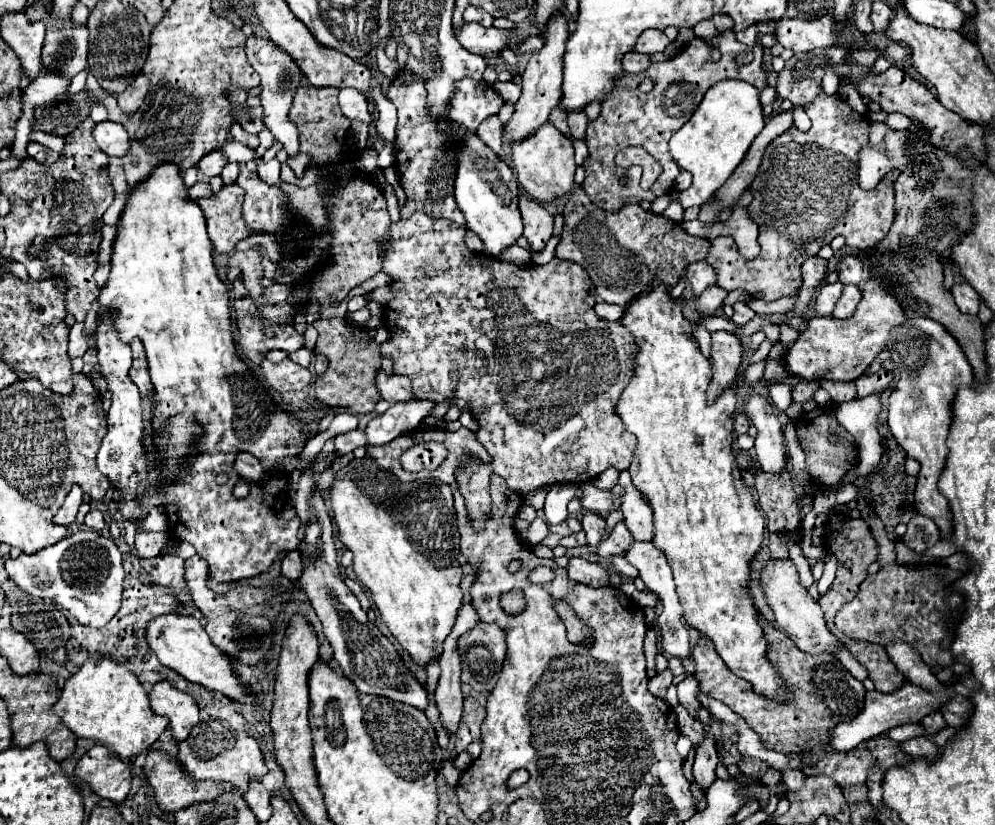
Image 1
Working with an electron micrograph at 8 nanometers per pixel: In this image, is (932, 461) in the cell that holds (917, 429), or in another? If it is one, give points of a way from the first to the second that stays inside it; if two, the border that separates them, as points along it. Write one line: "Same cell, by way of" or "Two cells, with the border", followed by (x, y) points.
Same cell, by way of (933, 460)

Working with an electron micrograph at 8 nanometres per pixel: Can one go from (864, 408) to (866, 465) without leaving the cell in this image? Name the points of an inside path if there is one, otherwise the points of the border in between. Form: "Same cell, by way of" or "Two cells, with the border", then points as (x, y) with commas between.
Same cell, by way of (869, 437)

